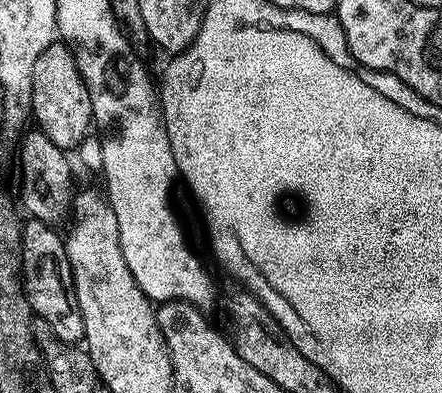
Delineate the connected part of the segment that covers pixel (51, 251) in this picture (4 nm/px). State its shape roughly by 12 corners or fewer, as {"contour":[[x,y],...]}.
{"contour":[[23,224],[24,292],[63,343],[84,322],[65,240]]}

